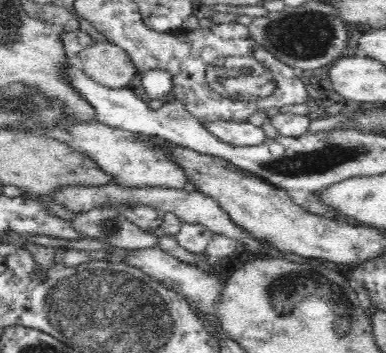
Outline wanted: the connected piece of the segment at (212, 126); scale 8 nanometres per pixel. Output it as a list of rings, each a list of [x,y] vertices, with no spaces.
[[[214,120],[205,121],[202,124],[220,142],[231,146],[259,146],[269,136],[261,127],[257,128],[249,121]]]

